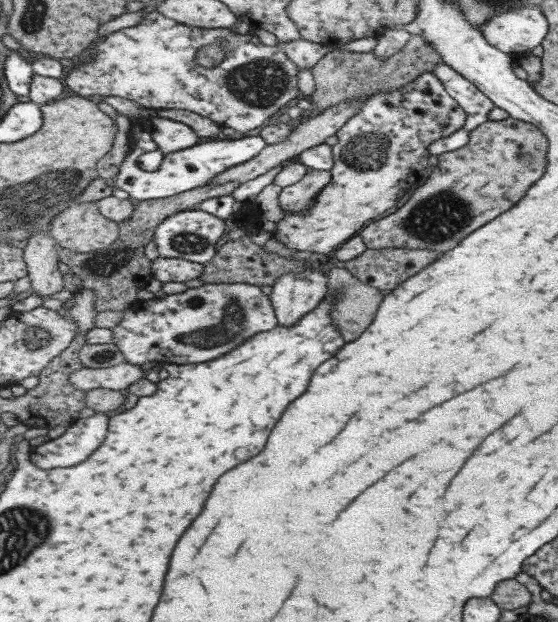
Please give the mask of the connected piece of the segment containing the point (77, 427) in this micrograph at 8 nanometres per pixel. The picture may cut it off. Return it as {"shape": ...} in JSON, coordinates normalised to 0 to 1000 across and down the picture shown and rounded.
{"shape":[[[170,664],[163,670],[143,672],[125,682],[109,701],[56,720],[52,735],[66,751],[81,756],[138,749],[188,711],[197,678],[192,664]]]}

